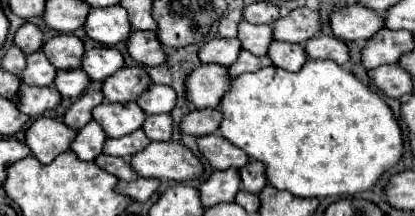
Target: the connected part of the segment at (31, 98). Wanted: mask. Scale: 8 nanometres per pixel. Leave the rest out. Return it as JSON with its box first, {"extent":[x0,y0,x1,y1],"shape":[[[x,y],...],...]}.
{"extent":[17,85,61,117],"shape":[[[21,85],[21,91],[17,95],[19,111],[31,117],[37,117],[49,109],[55,109],[59,103],[61,103],[61,93],[55,87]]]}

